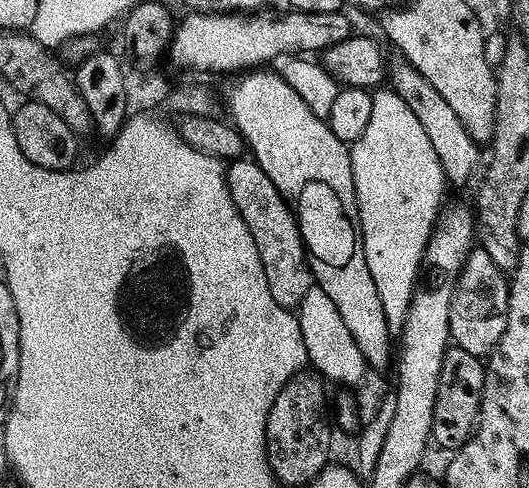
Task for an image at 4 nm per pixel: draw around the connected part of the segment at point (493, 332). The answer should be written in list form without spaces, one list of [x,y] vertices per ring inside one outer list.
[[[480,247],[472,248],[459,273],[452,295],[452,311],[448,315],[451,342],[457,348],[468,351],[468,355],[489,358],[504,335],[504,327],[508,323],[509,298],[507,274],[496,267],[496,263],[492,263],[488,251]]]

